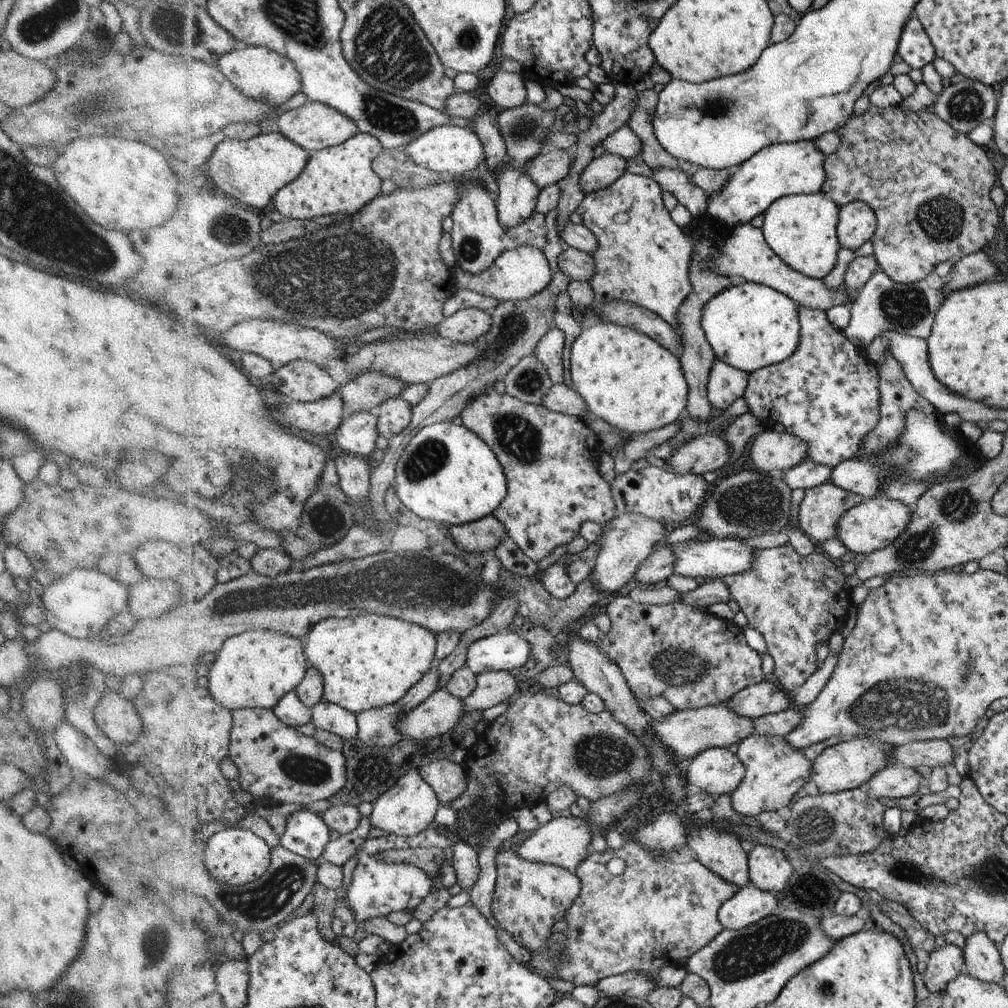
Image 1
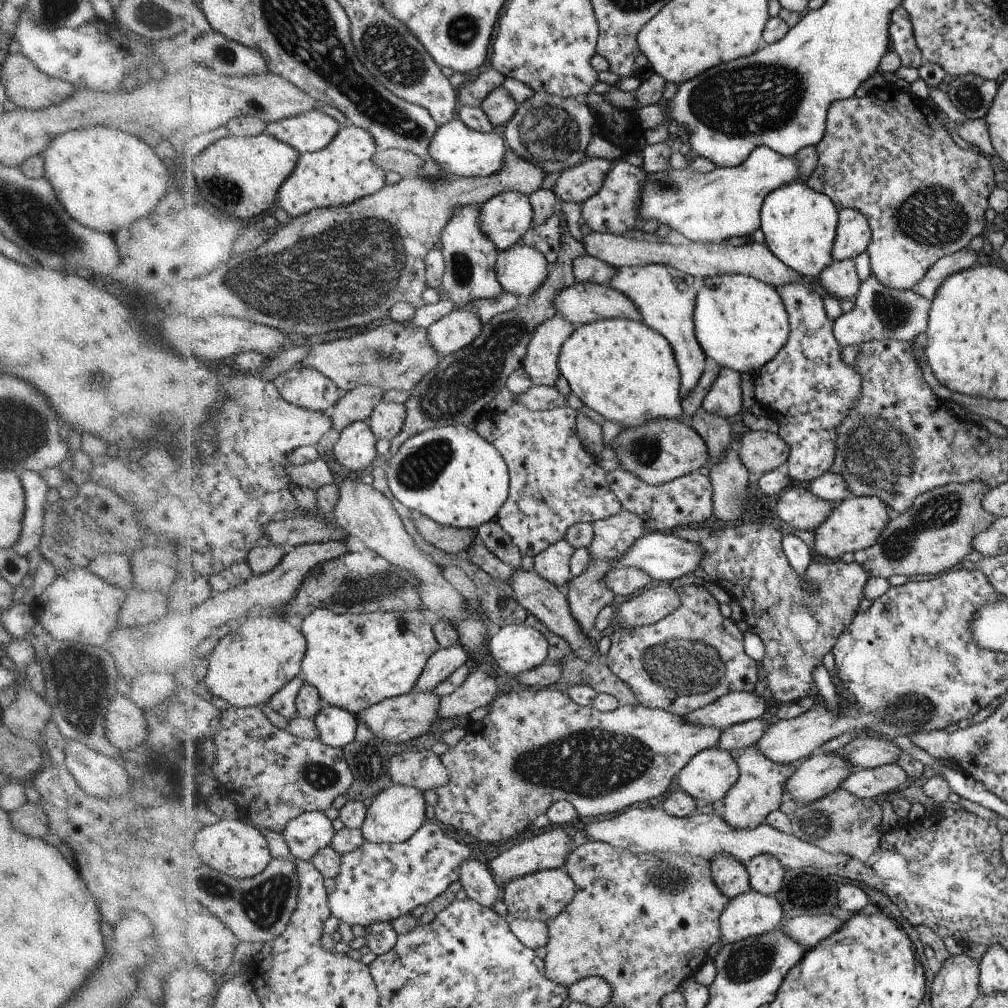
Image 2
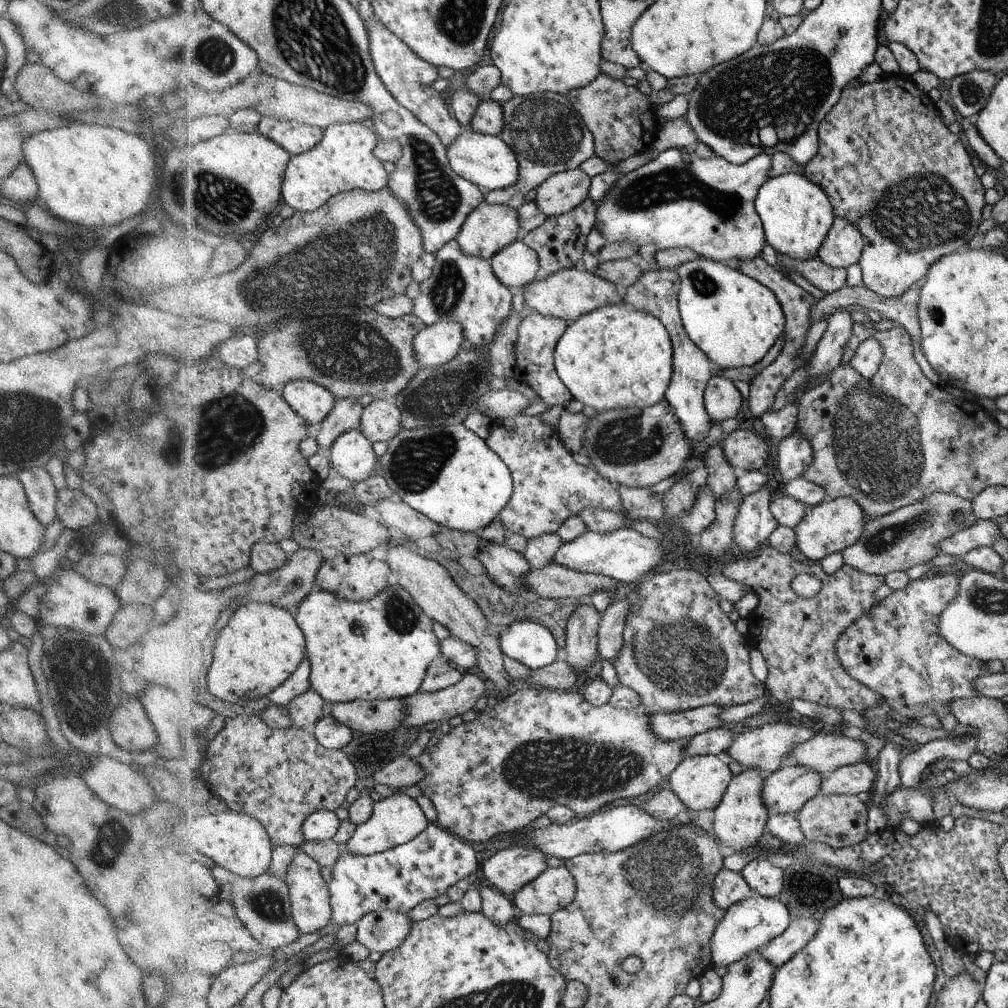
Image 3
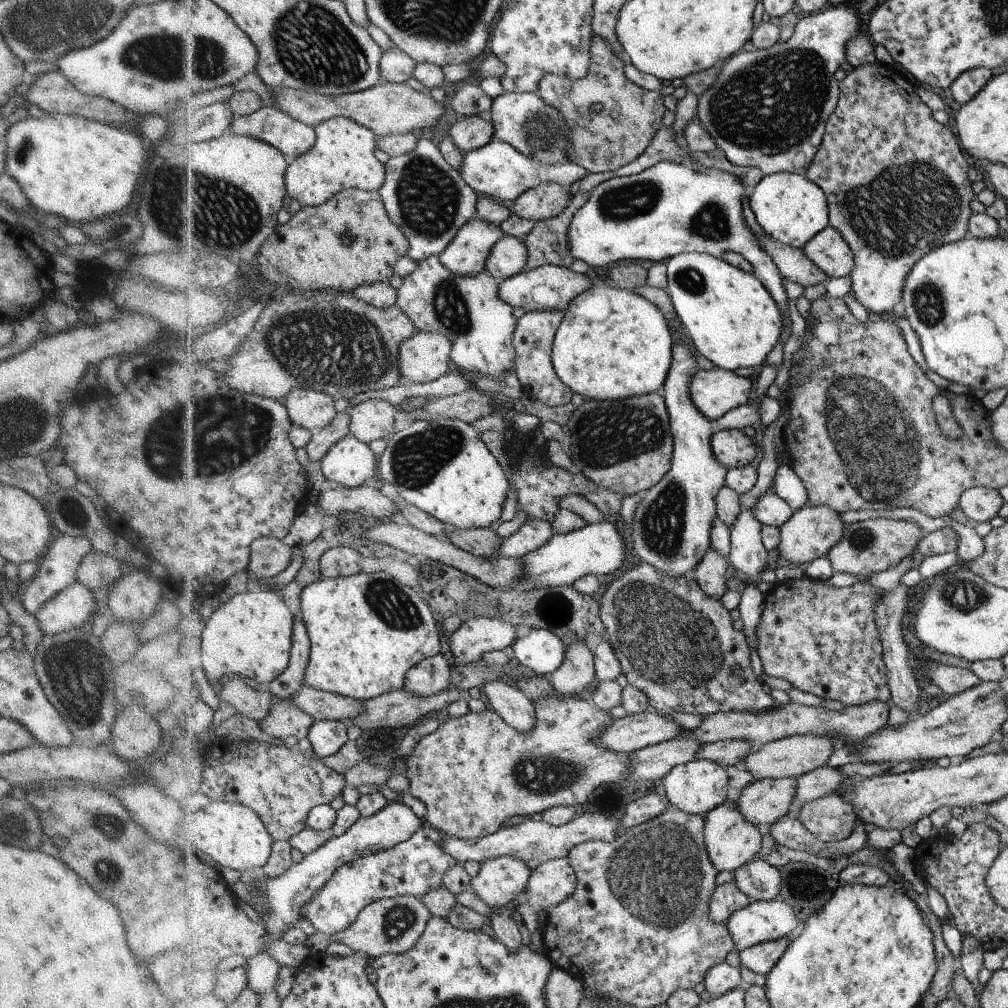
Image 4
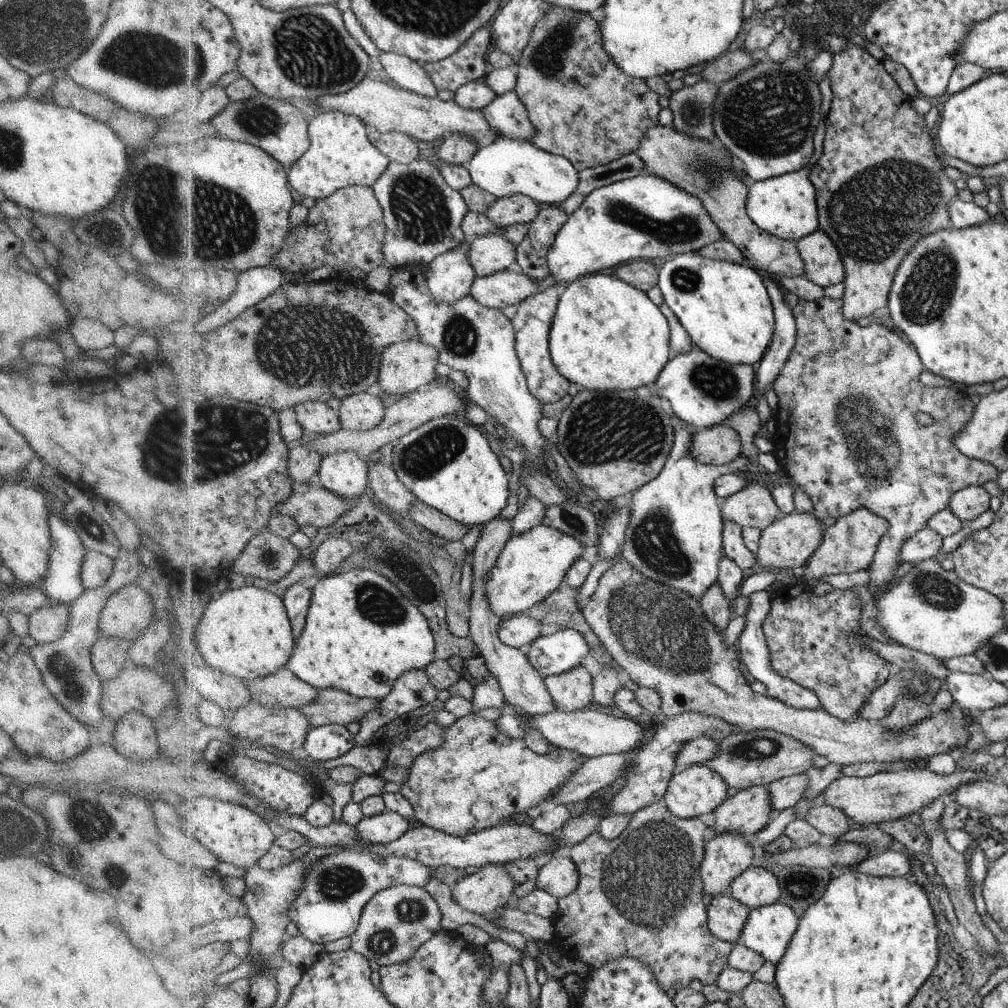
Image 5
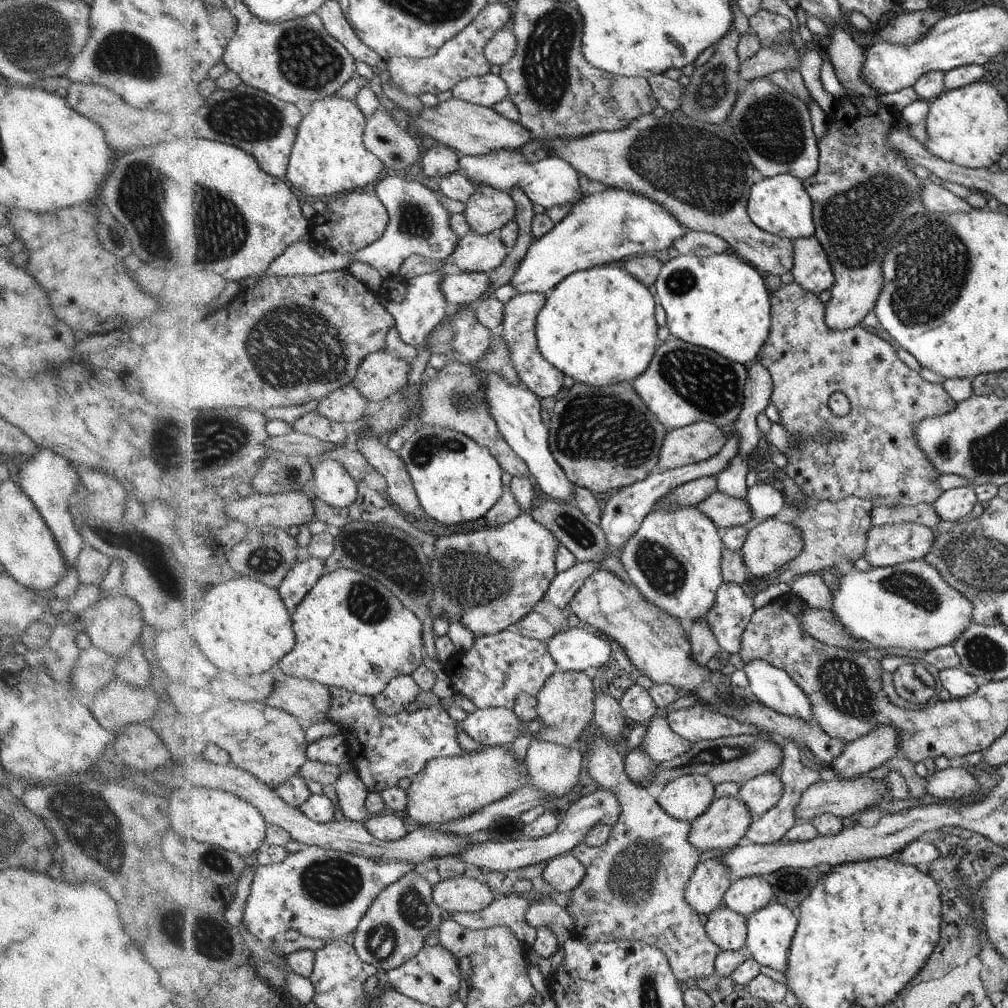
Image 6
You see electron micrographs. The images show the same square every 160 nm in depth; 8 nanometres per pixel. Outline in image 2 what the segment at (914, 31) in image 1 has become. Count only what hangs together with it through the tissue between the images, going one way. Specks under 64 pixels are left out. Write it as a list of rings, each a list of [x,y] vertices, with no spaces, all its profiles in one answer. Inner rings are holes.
[[[900,8],[896,18],[890,26],[892,46],[894,52],[900,57],[901,64],[908,68],[919,68],[923,63],[923,56],[916,44],[913,26],[907,10]]]

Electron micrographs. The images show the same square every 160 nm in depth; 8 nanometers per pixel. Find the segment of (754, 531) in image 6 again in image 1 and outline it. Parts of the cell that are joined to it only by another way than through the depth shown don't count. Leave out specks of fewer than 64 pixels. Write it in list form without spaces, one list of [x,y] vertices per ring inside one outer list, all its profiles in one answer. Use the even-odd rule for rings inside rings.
[[[880,494],[873,498],[866,498],[844,514],[840,520],[840,528],[837,528],[836,536],[845,544],[848,552],[867,555],[894,543],[911,524],[912,512],[914,512],[914,508],[886,495]]]

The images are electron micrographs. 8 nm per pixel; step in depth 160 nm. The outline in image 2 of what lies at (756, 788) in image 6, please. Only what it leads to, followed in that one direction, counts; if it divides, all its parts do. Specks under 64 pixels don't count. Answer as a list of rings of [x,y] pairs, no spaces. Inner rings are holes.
[[[887,764],[873,769],[856,768],[840,786],[861,799],[875,799],[880,794],[893,793],[910,783],[910,778],[899,765]]]

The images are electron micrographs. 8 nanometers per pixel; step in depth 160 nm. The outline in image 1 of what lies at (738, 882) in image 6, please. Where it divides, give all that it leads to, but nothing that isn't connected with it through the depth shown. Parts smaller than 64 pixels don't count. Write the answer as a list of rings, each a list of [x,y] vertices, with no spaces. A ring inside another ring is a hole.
[[[758,843],[747,854],[750,864],[750,883],[760,890],[768,892],[780,892],[786,888],[790,876],[792,876],[792,864],[784,856],[782,849],[772,845]]]

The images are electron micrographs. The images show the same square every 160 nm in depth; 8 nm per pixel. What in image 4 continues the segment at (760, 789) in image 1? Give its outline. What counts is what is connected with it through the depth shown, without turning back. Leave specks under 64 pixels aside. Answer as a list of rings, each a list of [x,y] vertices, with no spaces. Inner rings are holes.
[[[727,798],[719,807],[710,811],[707,818],[706,845],[709,856],[716,868],[723,870],[736,870],[757,858],[763,844],[764,829],[751,823],[739,809],[739,804]]]

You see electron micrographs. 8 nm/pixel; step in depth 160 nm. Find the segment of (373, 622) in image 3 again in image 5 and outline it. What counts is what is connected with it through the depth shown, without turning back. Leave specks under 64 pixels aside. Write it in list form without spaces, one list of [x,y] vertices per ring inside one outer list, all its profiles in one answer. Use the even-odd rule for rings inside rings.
[[[352,568],[316,580],[307,627],[288,668],[312,686],[338,689],[357,697],[386,698],[405,672],[427,669],[436,660],[436,640],[431,621],[402,589],[381,572]]]

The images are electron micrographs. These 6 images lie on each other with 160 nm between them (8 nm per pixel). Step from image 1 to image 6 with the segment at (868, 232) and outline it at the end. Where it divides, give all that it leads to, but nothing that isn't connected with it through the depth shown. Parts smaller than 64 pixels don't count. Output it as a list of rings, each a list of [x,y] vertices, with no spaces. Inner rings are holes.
[[[815,234],[793,241],[793,255],[791,273],[796,283],[816,295],[831,290],[836,276],[827,252]]]

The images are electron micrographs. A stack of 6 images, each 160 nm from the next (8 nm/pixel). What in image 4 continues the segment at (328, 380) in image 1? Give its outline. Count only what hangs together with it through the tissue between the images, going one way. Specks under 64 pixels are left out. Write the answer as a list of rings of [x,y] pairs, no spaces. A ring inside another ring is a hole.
[[[299,388],[286,398],[294,424],[317,432],[330,426],[339,413],[336,399],[327,392]]]

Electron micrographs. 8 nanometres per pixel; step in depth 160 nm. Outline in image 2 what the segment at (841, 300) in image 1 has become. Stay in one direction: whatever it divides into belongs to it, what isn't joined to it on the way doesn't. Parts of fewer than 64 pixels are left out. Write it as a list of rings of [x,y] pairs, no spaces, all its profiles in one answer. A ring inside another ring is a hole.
[[[592,231],[592,233],[583,236],[583,245],[586,254],[615,268],[648,266],[649,264],[666,265],[674,267],[676,270],[688,274],[688,276],[693,276],[697,282],[706,277],[718,275],[746,275],[756,277],[776,289],[790,283],[808,284],[808,279],[776,258],[765,243],[757,242],[753,237],[750,237],[749,240],[748,243],[741,246],[724,246],[720,243],[695,243],[692,241],[675,245]]]

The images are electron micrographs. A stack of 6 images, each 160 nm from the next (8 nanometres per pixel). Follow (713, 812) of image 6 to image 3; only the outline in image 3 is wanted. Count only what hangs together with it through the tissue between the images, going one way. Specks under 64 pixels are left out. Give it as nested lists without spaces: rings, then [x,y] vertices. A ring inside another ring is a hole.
[[[785,763],[779,771],[764,776],[763,801],[770,814],[797,814],[808,800],[820,793],[818,772]]]

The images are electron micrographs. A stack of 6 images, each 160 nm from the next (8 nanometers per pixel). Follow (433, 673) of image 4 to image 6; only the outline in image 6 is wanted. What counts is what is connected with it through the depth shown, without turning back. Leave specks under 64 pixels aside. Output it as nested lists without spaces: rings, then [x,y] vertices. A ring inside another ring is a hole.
[[[404,675],[394,678],[388,688],[374,696],[374,702],[382,716],[394,716],[406,710],[418,696],[422,694],[423,688],[418,684],[414,675]]]

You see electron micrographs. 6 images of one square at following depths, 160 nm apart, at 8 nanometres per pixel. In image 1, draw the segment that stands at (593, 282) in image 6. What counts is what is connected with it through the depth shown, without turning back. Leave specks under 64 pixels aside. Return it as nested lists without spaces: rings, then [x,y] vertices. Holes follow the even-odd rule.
[[[600,321],[581,330],[570,352],[573,389],[585,400],[588,412],[636,435],[681,418],[690,392],[682,369],[676,355],[652,337],[612,321]]]

